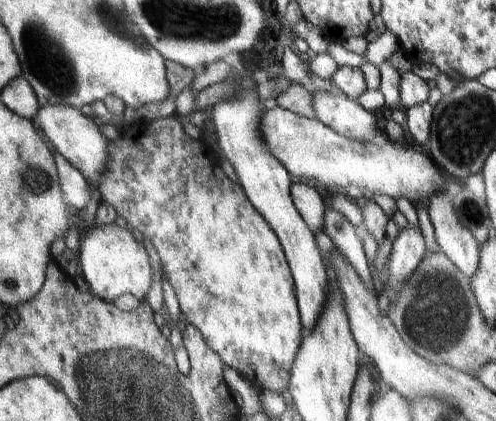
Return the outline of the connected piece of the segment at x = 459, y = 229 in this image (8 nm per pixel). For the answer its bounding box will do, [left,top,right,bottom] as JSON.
[425,191,480,279]

